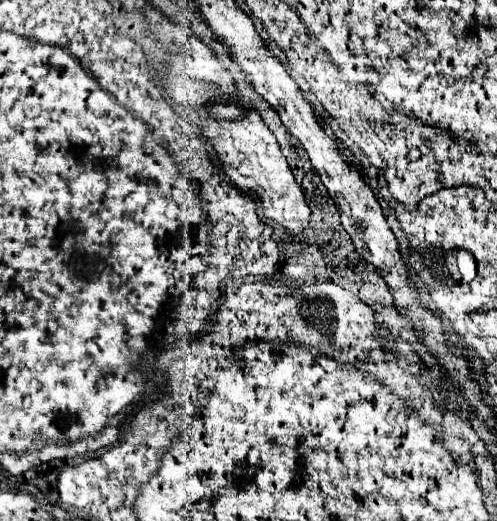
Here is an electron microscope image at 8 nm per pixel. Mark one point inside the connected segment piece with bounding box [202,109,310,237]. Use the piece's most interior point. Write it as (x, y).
(251, 157)

